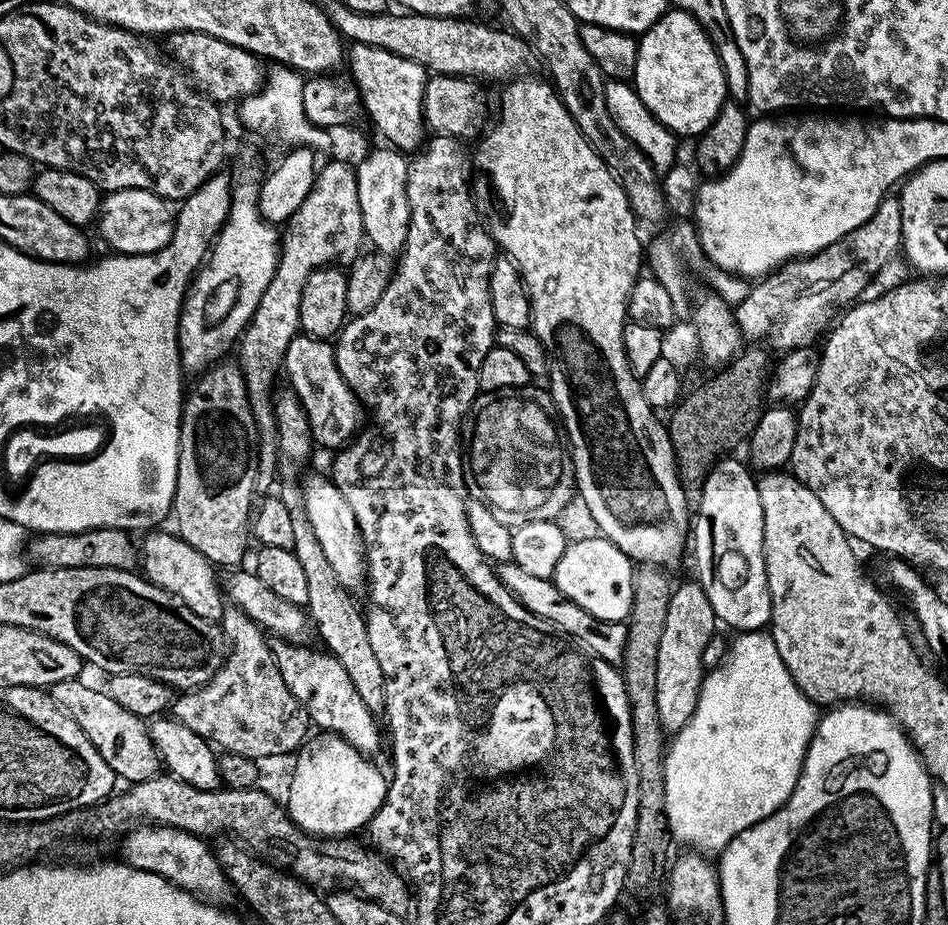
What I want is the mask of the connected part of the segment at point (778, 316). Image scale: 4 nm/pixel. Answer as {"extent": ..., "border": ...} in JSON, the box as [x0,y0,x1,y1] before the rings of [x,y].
{"extent":[734,194,902,353],"border":[[[889,194],[870,219],[838,238],[838,242],[830,242],[830,246],[813,256],[781,264],[775,272],[757,279],[749,287],[746,298],[734,308],[741,337],[748,342],[764,342],[768,336],[767,343],[773,349],[780,348],[781,353],[803,349],[823,326],[823,312],[830,311],[832,304],[839,302],[844,280],[878,275],[887,266],[888,259],[901,248],[902,206],[895,195]]]}

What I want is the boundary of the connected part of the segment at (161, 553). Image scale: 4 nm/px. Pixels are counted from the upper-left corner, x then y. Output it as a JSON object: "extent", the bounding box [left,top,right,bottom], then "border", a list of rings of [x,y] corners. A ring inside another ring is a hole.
{"extent":[138,530,226,622],"border":[[[152,530],[143,541],[139,541],[138,548],[142,553],[142,575],[154,586],[166,589],[177,600],[183,602],[198,618],[206,618],[213,622],[220,622],[224,616],[226,607],[225,597],[222,595],[222,584],[216,581],[217,569],[211,560],[194,550],[194,546],[186,543],[178,534],[171,531]],[[216,571],[216,572],[215,572]],[[221,596],[221,597],[220,597]]]}

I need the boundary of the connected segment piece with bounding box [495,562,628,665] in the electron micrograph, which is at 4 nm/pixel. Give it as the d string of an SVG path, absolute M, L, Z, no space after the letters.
M500 562L495 565L496 577L510 590L510 594L526 610L530 610L536 616L541 616L546 622L572 637L577 644L583 646L591 655L602 658L608 664L619 665L624 659L624 647L626 646L627 623L606 622L586 614L580 606L574 606L574 602L561 597L555 583L549 578L534 578L534 574L526 574L522 566L511 562Z

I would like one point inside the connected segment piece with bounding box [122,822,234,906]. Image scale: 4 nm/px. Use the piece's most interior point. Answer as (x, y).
(179, 856)

